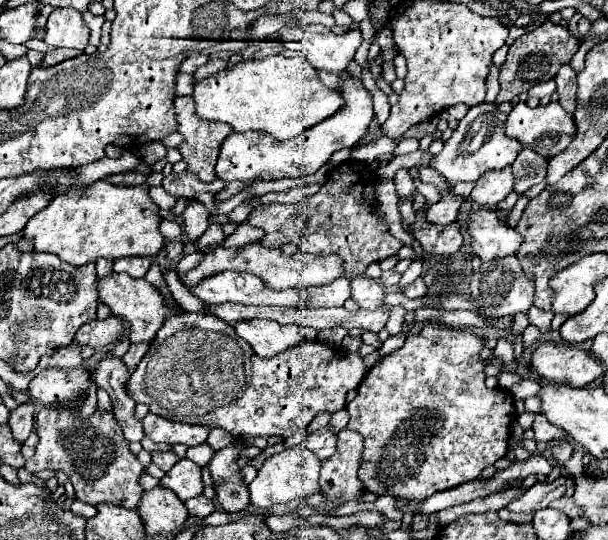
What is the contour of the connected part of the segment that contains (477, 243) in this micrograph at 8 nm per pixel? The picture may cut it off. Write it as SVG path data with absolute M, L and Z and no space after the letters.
M494 211L472 213L468 219L468 231L472 237L472 251L482 261L516 255L522 245L522 237L506 223L498 221Z

